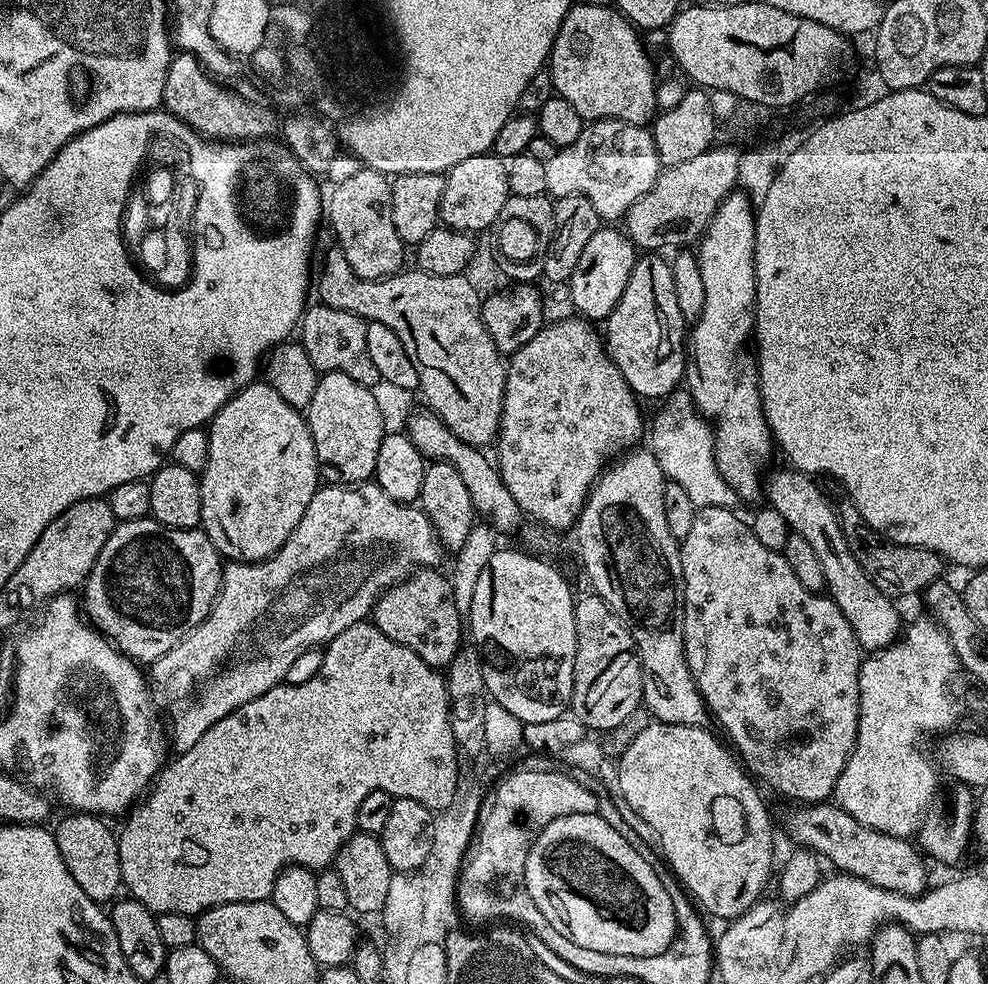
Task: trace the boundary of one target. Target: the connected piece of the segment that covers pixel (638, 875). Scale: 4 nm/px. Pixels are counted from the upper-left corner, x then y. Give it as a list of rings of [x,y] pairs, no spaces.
[[[596,812],[566,814],[562,818],[554,818],[554,822],[550,822],[550,826],[541,830],[530,846],[524,867],[524,888],[530,894],[530,898],[534,898],[534,906],[538,906],[538,910],[542,910],[542,918],[546,918],[546,922],[550,922],[550,926],[554,926],[554,930],[558,930],[558,934],[566,934],[566,938],[570,938],[570,942],[578,942],[578,946],[587,946],[590,950],[602,950],[602,954],[657,956],[671,949],[672,939],[676,936],[674,902],[670,898],[666,886],[662,886],[660,872],[652,869],[651,862],[635,848],[636,846],[633,841],[622,838],[622,834],[618,834],[618,830],[614,830],[614,826],[608,825],[606,818],[602,818]]]

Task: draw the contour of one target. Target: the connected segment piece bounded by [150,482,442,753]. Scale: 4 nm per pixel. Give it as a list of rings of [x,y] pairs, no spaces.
[[[336,482],[333,488],[324,487],[317,487],[314,498],[310,498],[310,506],[306,506],[306,514],[302,514],[302,522],[298,522],[298,526],[294,526],[294,534],[290,534],[290,538],[286,538],[284,545],[269,560],[260,560],[257,564],[228,562],[223,565],[220,573],[220,592],[216,595],[216,600],[212,603],[206,619],[193,632],[189,632],[180,639],[166,654],[162,654],[162,658],[152,661],[150,688],[154,693],[155,703],[157,700],[164,707],[164,712],[168,715],[169,722],[172,723],[172,744],[176,747],[177,753],[190,750],[190,746],[194,746],[194,742],[198,742],[198,738],[202,738],[202,734],[206,734],[206,730],[210,730],[210,726],[214,726],[214,722],[226,718],[234,710],[238,710],[238,706],[266,694],[266,690],[281,683],[286,670],[290,670],[290,666],[293,664],[294,658],[298,658],[298,654],[311,648],[327,645],[328,641],[338,634],[342,634],[342,630],[367,621],[381,596],[395,584],[407,580],[413,572],[421,568],[435,569],[439,565],[437,563],[440,560],[440,548],[442,549],[440,533],[430,522],[428,515],[419,507],[412,504],[399,504],[397,500],[390,498],[390,494],[386,494],[386,490],[382,490],[374,482],[360,482],[355,486],[345,486],[343,483]]]

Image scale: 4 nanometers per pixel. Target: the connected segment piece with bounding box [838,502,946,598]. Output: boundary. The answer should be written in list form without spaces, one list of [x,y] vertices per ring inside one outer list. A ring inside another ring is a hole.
[[[844,502],[844,505],[839,505],[838,515],[842,530],[848,537],[850,554],[854,554],[854,558],[858,558],[858,566],[862,566],[862,570],[866,570],[870,582],[874,582],[874,586],[878,586],[878,590],[882,594],[893,598],[912,596],[915,592],[917,595],[923,593],[925,588],[945,575],[946,564],[938,553],[925,548],[893,544],[891,540],[885,540],[871,530],[866,531],[864,520],[852,503]]]

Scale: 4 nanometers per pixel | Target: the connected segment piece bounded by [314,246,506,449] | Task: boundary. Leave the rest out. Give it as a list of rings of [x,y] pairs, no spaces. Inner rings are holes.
[[[332,246],[324,256],[320,277],[317,280],[315,277],[314,292],[320,295],[317,297],[321,304],[334,306],[338,310],[350,310],[350,314],[358,314],[366,322],[382,322],[382,326],[390,326],[390,330],[398,334],[402,350],[410,354],[414,370],[418,370],[418,392],[432,407],[429,408],[431,415],[437,416],[462,442],[483,449],[484,444],[491,445],[495,441],[500,430],[506,364],[484,325],[480,313],[481,293],[464,274],[439,276],[419,270],[408,271],[401,270],[384,280],[358,278],[354,270],[350,270],[350,262],[346,262],[339,246]]]

